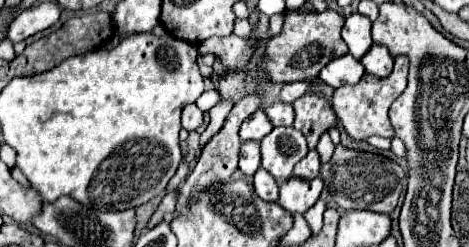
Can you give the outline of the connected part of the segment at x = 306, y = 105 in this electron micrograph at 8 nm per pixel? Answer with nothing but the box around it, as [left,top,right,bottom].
[293,93,337,149]

